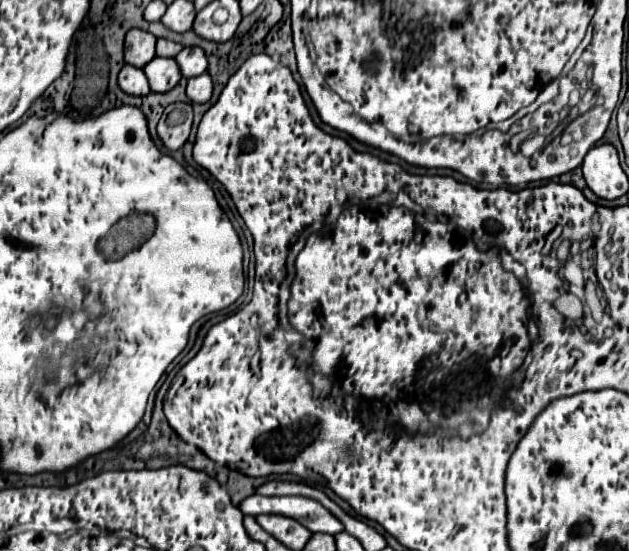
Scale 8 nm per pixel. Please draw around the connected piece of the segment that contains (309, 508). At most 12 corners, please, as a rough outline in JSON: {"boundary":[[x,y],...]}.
{"boundary":[[253,495],[245,515],[283,513],[313,533],[337,535],[343,525],[309,497]]}

